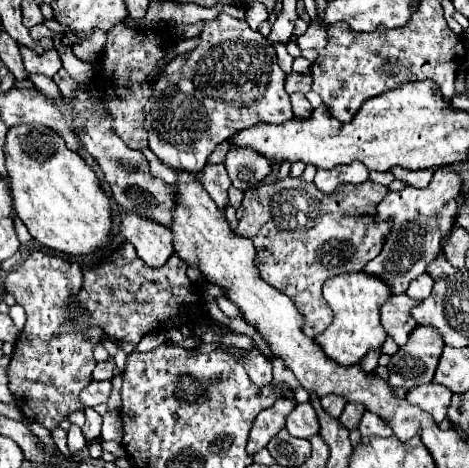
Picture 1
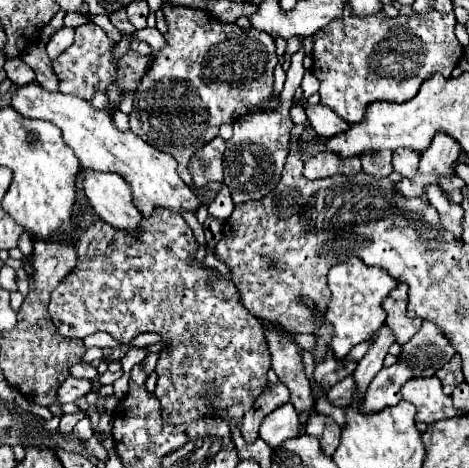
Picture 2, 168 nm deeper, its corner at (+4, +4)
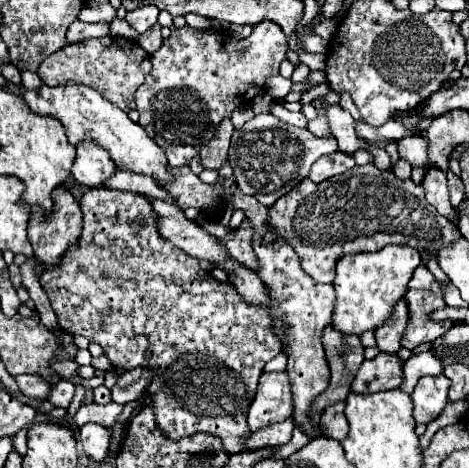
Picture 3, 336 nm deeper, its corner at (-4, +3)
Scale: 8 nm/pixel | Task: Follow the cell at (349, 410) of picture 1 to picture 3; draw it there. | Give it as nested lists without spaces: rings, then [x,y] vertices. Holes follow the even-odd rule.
[[[402,297],[394,305],[394,309],[392,309],[390,317],[384,321],[384,325],[380,325],[374,331],[378,349],[382,353],[396,353],[400,349],[400,339],[402,339],[402,333],[406,329],[406,321],[408,321],[408,303]]]

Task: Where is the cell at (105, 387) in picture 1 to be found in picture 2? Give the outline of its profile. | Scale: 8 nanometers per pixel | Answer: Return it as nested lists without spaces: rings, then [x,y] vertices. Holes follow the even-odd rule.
[[[66,378],[58,390],[58,400],[62,404],[66,402],[76,402],[78,398],[84,398],[88,392],[92,392],[92,382],[90,380],[80,380],[80,378]]]

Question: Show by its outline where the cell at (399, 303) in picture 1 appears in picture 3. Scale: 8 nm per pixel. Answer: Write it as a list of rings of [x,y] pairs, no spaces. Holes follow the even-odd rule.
[[[436,285],[434,289],[408,289],[406,291],[408,299],[408,309],[410,309],[410,319],[408,327],[400,339],[400,345],[406,349],[414,349],[420,343],[434,341],[440,335],[444,335],[452,321],[434,321],[430,315],[438,311],[440,307],[446,307],[444,295],[442,295],[442,285]]]

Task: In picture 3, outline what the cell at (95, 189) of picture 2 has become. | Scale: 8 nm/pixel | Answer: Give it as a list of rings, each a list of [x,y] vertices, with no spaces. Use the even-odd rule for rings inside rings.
[[[84,139],[76,145],[76,157],[72,163],[72,177],[82,183],[96,187],[114,175],[114,161],[100,145],[92,139]]]

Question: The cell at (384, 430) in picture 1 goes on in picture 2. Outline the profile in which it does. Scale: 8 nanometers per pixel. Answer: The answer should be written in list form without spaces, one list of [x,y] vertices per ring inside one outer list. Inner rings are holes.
[[[396,362],[390,368],[382,368],[380,374],[376,374],[376,378],[370,382],[368,394],[360,410],[364,414],[376,414],[384,408],[396,406],[402,400],[400,393],[402,384],[406,384],[410,378],[412,378],[412,370],[404,362]]]

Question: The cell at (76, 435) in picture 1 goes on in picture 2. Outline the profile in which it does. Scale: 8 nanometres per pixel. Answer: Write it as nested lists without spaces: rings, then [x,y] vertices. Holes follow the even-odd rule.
[[[76,412],[76,414],[64,414],[62,420],[60,420],[60,432],[62,434],[70,434],[74,424],[84,416],[84,412]]]

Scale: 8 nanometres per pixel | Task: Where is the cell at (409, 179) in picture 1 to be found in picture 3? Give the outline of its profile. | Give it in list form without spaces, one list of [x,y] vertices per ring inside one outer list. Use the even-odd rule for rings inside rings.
[[[422,135],[416,137],[406,137],[402,141],[398,141],[398,153],[402,159],[410,161],[412,167],[420,167],[426,163],[428,155],[426,155],[426,139]]]

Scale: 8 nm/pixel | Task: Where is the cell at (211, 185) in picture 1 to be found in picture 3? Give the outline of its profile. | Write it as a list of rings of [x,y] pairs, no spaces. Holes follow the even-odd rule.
[[[224,119],[220,123],[220,127],[216,129],[216,135],[200,149],[200,157],[202,157],[202,165],[204,169],[220,169],[226,161],[228,155],[228,147],[230,147],[230,137],[232,137],[232,121]]]

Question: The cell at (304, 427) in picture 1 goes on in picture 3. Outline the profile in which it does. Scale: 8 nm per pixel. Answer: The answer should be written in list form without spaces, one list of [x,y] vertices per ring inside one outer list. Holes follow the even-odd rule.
[[[286,419],[282,423],[272,423],[268,427],[262,427],[260,431],[252,431],[252,435],[248,437],[244,449],[246,451],[256,451],[260,447],[270,447],[270,449],[280,447],[280,445],[290,441],[292,429],[294,429],[292,419]]]

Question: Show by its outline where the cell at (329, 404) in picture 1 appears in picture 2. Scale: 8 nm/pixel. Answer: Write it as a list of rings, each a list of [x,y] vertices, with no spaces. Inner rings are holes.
[[[346,376],[344,380],[340,380],[338,384],[334,384],[326,398],[330,400],[330,404],[338,406],[338,408],[348,408],[348,402],[352,398],[352,376]]]

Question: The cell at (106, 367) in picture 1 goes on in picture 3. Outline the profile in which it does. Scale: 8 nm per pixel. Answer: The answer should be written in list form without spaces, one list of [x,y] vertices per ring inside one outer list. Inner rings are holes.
[[[62,359],[62,361],[54,361],[52,365],[52,371],[56,371],[60,377],[64,377],[64,379],[68,379],[68,377],[72,377],[72,375],[76,375],[76,369],[78,369],[78,363],[74,363],[74,361],[66,361],[66,359]]]

